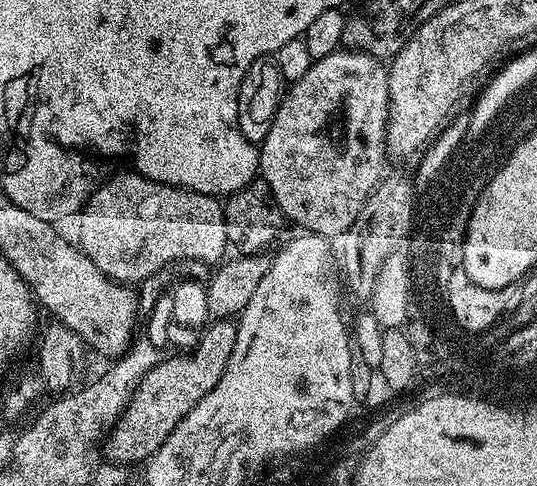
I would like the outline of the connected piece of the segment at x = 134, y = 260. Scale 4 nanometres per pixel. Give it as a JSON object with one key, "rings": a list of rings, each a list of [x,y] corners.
{"rings":[[[131,170],[125,173],[125,176],[116,174],[105,180],[78,213],[80,229],[75,239],[79,248],[87,254],[90,262],[94,262],[94,266],[98,266],[102,274],[125,286],[136,286],[175,260],[200,260],[209,266],[216,266],[225,259],[224,251],[229,251],[230,245],[224,210],[217,197],[154,182]]]}

